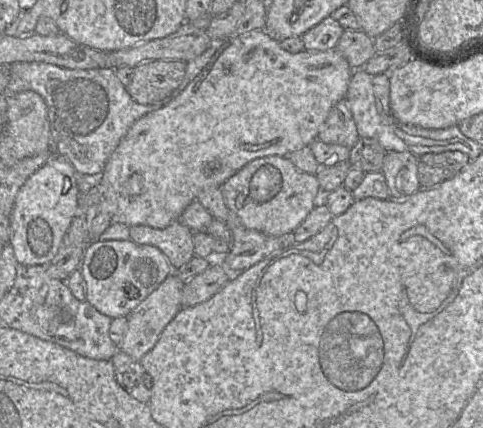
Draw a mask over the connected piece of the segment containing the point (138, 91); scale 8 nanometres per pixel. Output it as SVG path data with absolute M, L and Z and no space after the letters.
M146 61L134 67L126 90L139 104L154 104L172 94L181 84L185 73L184 61Z

